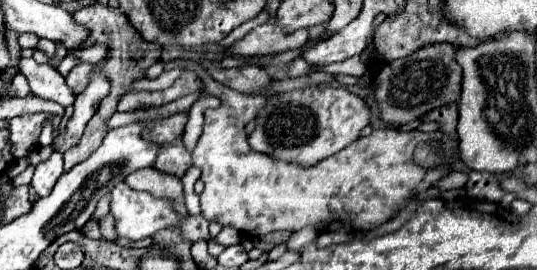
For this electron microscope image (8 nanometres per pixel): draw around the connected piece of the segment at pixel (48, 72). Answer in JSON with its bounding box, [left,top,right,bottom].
[20,58,76,106]

